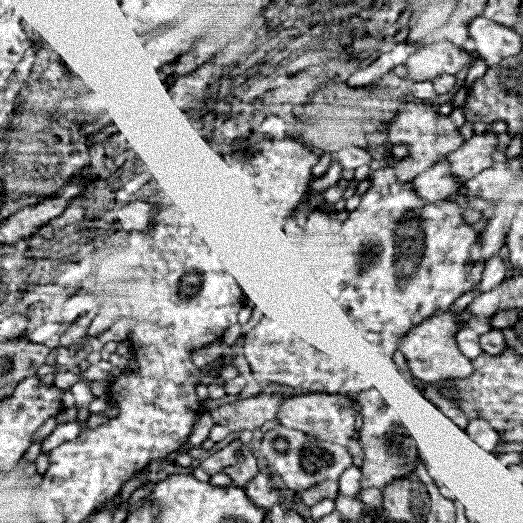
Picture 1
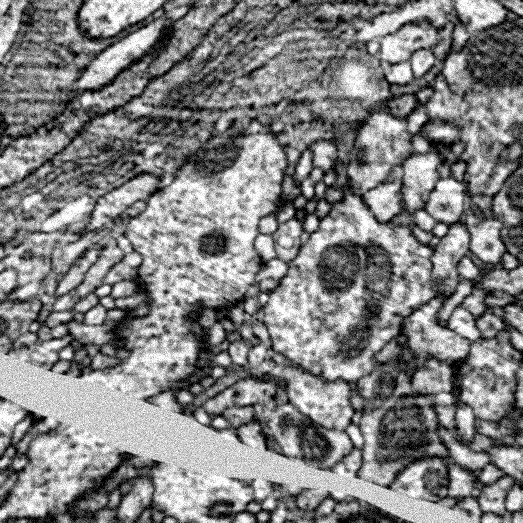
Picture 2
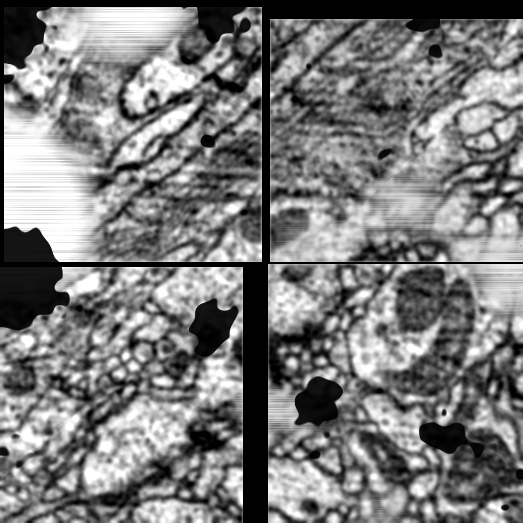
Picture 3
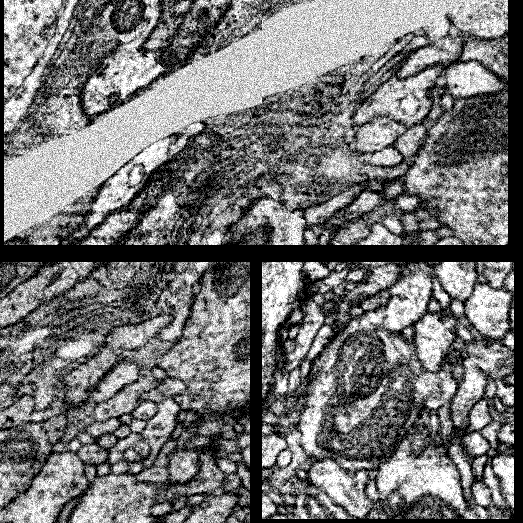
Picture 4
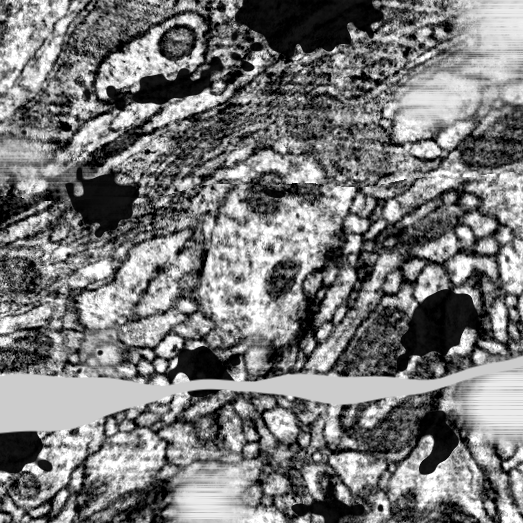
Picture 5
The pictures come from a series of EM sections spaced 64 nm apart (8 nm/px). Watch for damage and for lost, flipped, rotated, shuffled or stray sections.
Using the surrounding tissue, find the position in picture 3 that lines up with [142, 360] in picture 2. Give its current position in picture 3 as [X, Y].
[194, 395]

